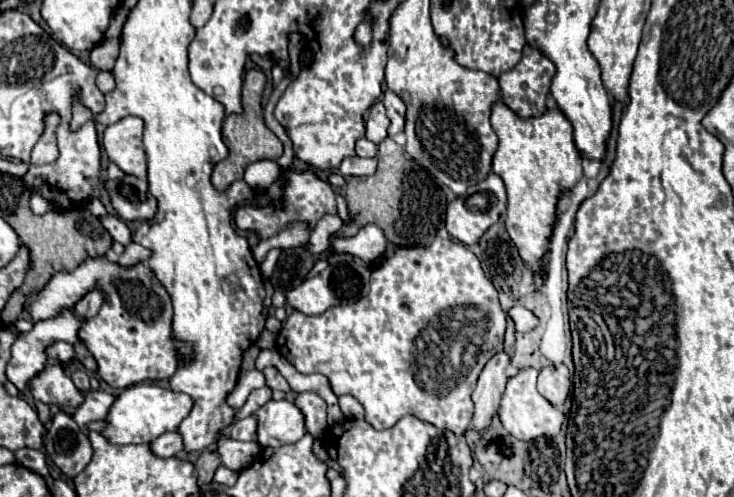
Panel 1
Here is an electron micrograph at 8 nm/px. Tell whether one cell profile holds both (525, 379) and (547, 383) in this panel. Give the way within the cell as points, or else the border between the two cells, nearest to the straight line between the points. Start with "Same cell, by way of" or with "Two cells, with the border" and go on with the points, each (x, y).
Two cells, with the border (538, 370), (536, 386), (539, 393), (549, 403), (561, 407)

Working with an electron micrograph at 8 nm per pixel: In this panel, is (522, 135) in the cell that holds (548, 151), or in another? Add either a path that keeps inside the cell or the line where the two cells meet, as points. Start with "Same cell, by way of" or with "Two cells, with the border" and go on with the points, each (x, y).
Same cell, by way of (539, 146)

